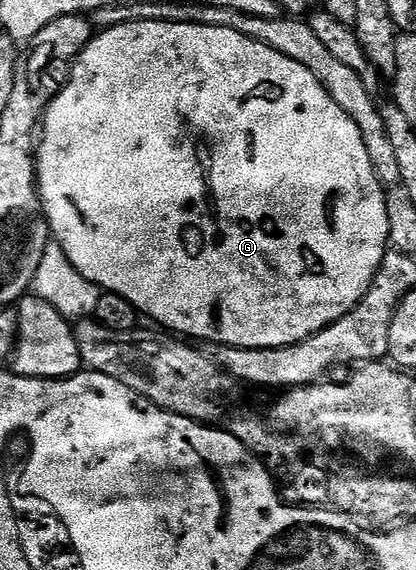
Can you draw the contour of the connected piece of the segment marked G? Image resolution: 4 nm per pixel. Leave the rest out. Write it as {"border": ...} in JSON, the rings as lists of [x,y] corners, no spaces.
{"border":[[[148,21],[130,22],[125,25],[105,28],[97,32],[87,47],[76,56],[72,64],[72,74],[68,82],[62,87],[62,91],[49,103],[44,113],[42,122],[42,136],[38,141],[38,148],[34,154],[36,162],[36,187],[40,191],[40,208],[44,210],[44,218],[48,220],[51,236],[61,245],[67,259],[73,264],[78,274],[84,276],[92,284],[96,284],[101,291],[122,295],[141,314],[153,317],[160,325],[165,325],[165,330],[173,334],[185,333],[188,337],[197,337],[203,343],[215,343],[218,345],[233,345],[234,347],[282,347],[293,345],[318,331],[322,331],[330,323],[334,323],[339,317],[345,317],[361,299],[368,294],[373,279],[376,277],[378,267],[382,263],[385,253],[389,252],[388,220],[386,219],[386,199],[384,189],[376,178],[374,167],[370,163],[370,155],[366,155],[366,143],[362,143],[362,131],[358,131],[358,123],[330,99],[326,87],[314,79],[314,74],[306,71],[302,63],[294,63],[294,59],[286,59],[274,47],[268,47],[256,39],[248,38],[238,31],[229,28],[191,25],[190,23]]]}

